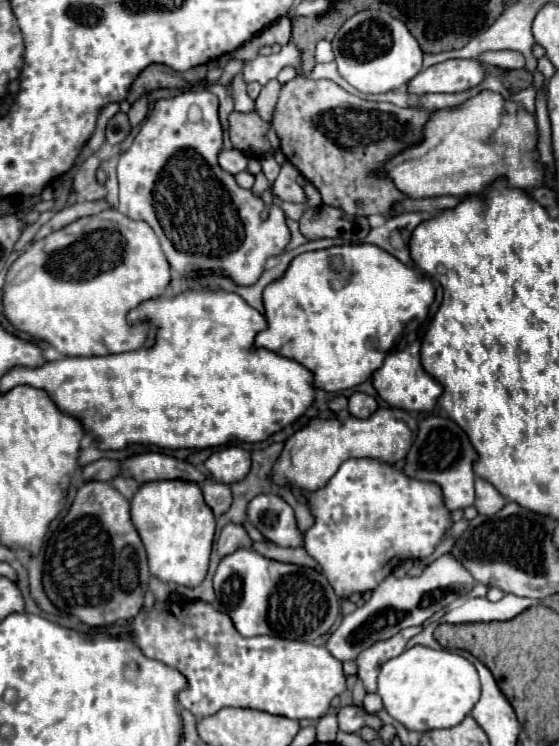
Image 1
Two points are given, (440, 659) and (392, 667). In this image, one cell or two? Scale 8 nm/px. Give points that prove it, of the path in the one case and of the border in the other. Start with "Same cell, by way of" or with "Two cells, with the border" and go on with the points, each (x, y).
Same cell, by way of (419, 668)

